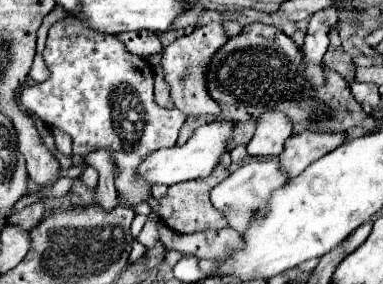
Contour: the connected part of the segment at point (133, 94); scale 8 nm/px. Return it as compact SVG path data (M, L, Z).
M78 20L70 24L52 24L46 40L46 48L42 52L42 58L50 70L48 80L36 86L26 86L20 92L20 106L30 112L34 112L46 126L64 130L72 142L74 152L86 156L94 150L108 150L112 154L112 162L116 166L114 180L120 194L124 194L130 202L140 204L150 198L150 186L144 184L134 176L138 164L152 152L160 148L168 148L176 144L178 130L184 124L186 116L178 108L162 108L154 100L154 66L136 54L130 54L124 46L124 42L118 36L110 34L98 34L94 30L88 30Z

